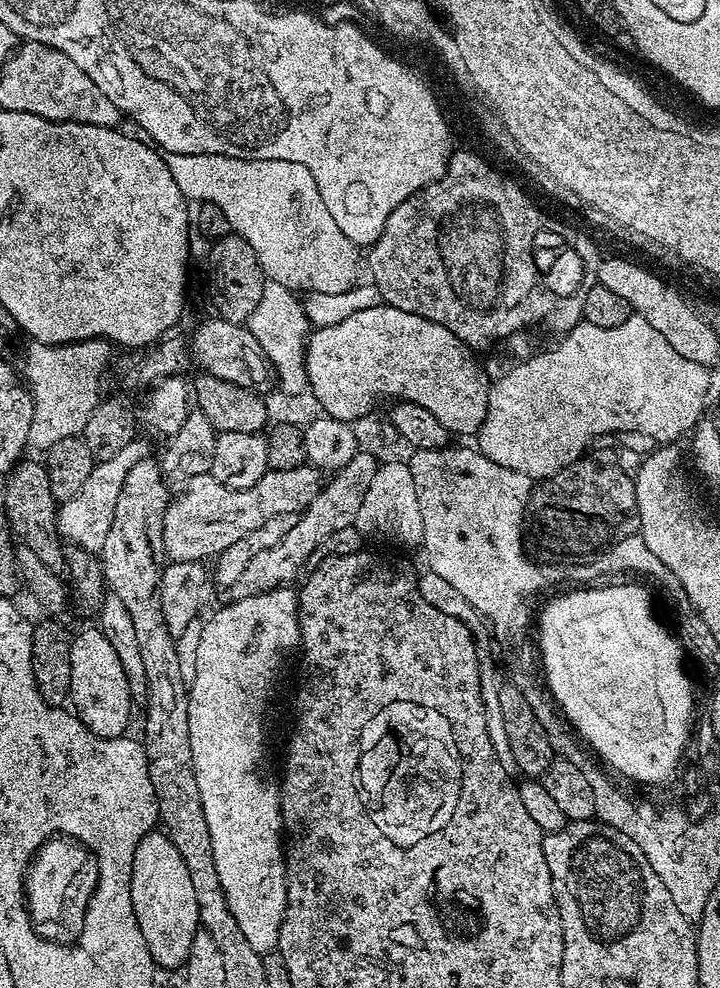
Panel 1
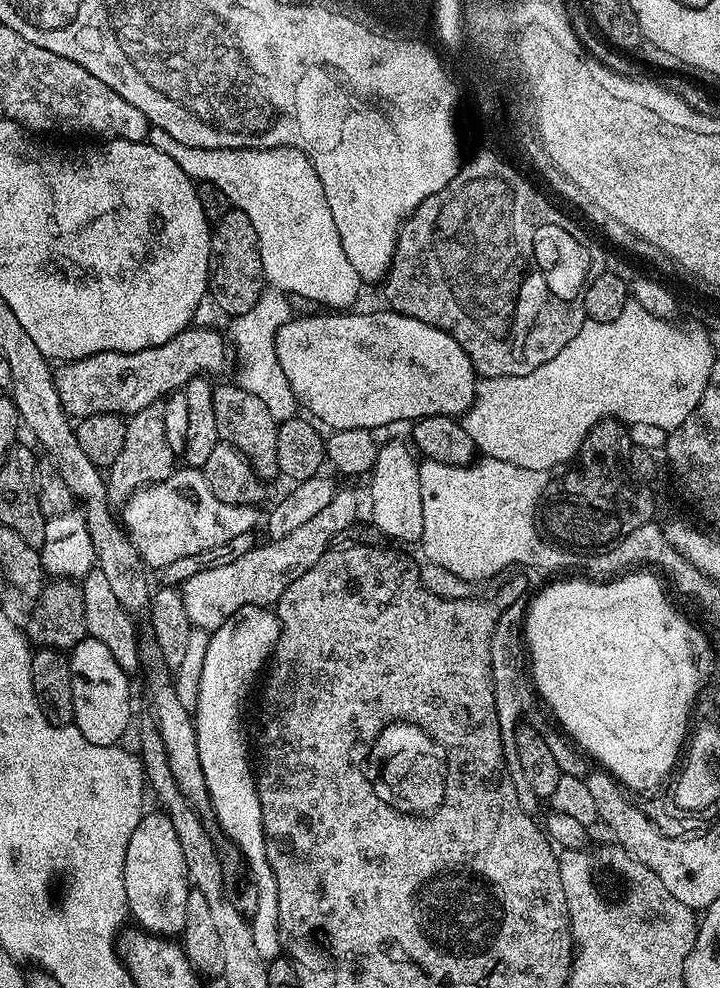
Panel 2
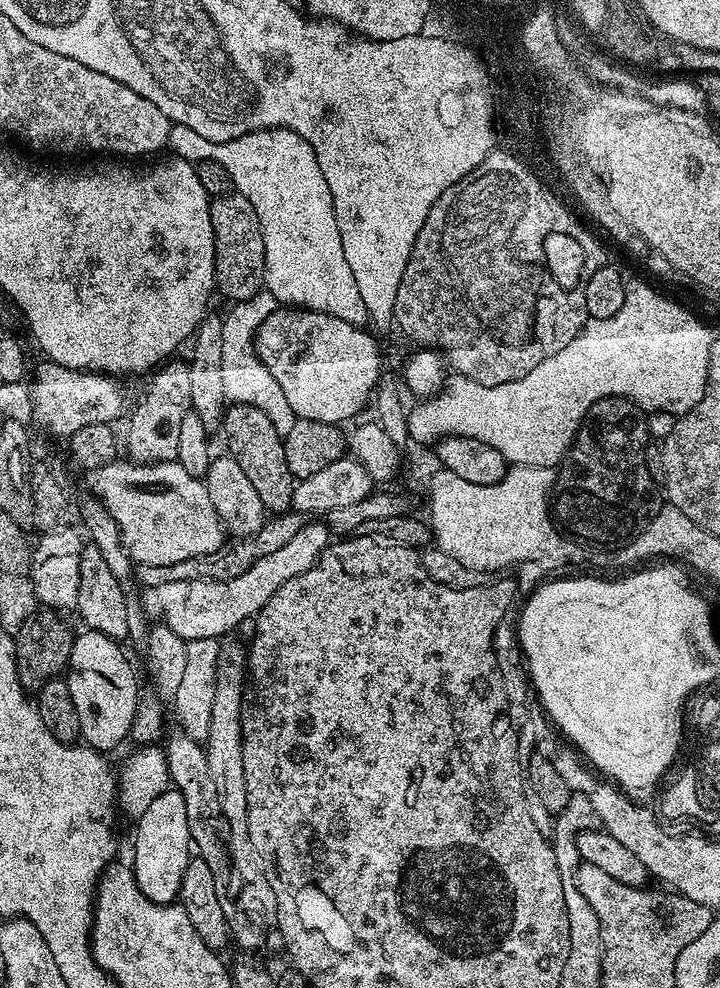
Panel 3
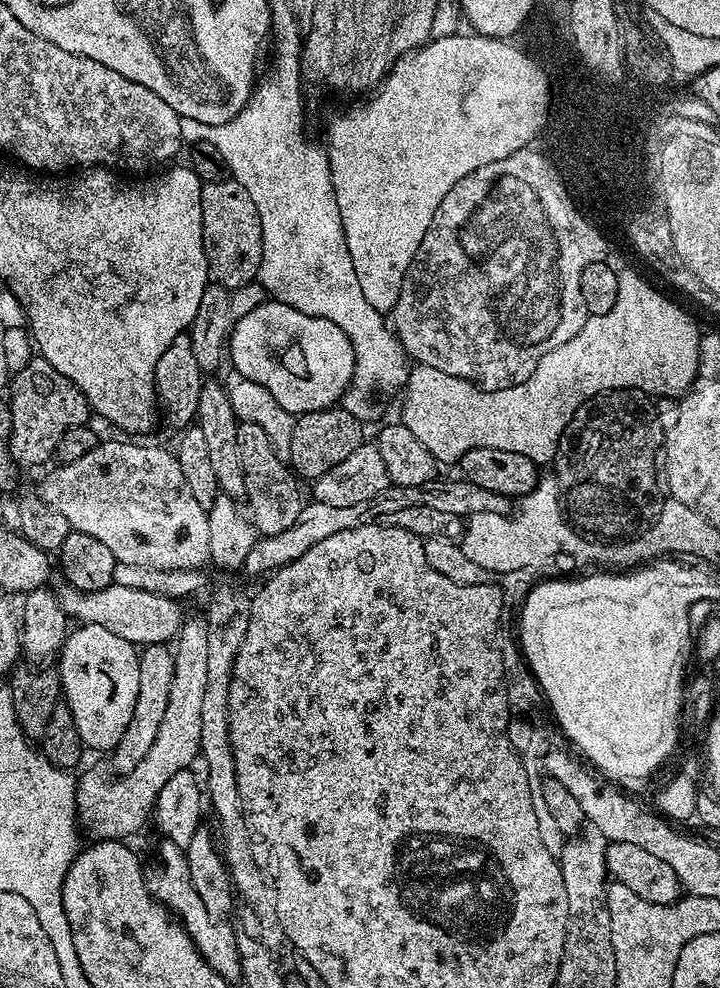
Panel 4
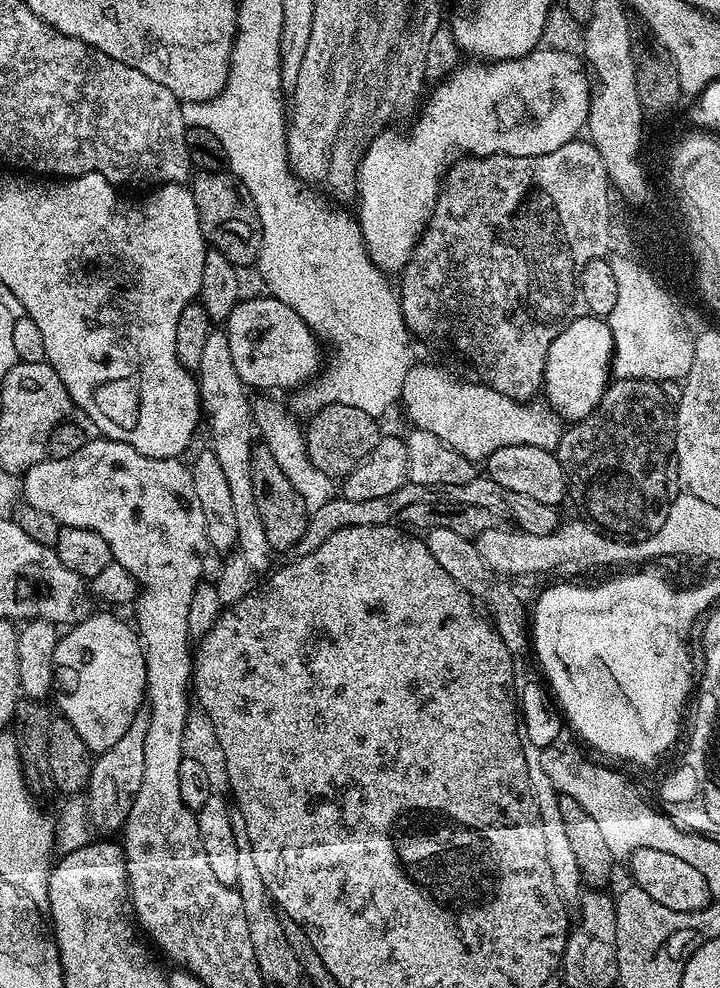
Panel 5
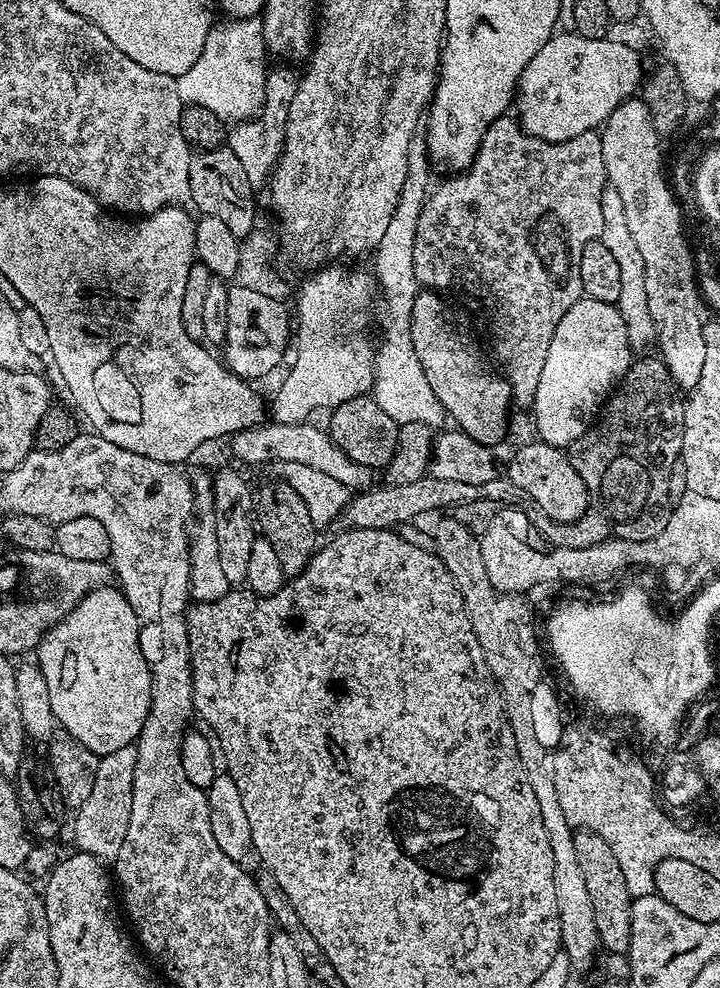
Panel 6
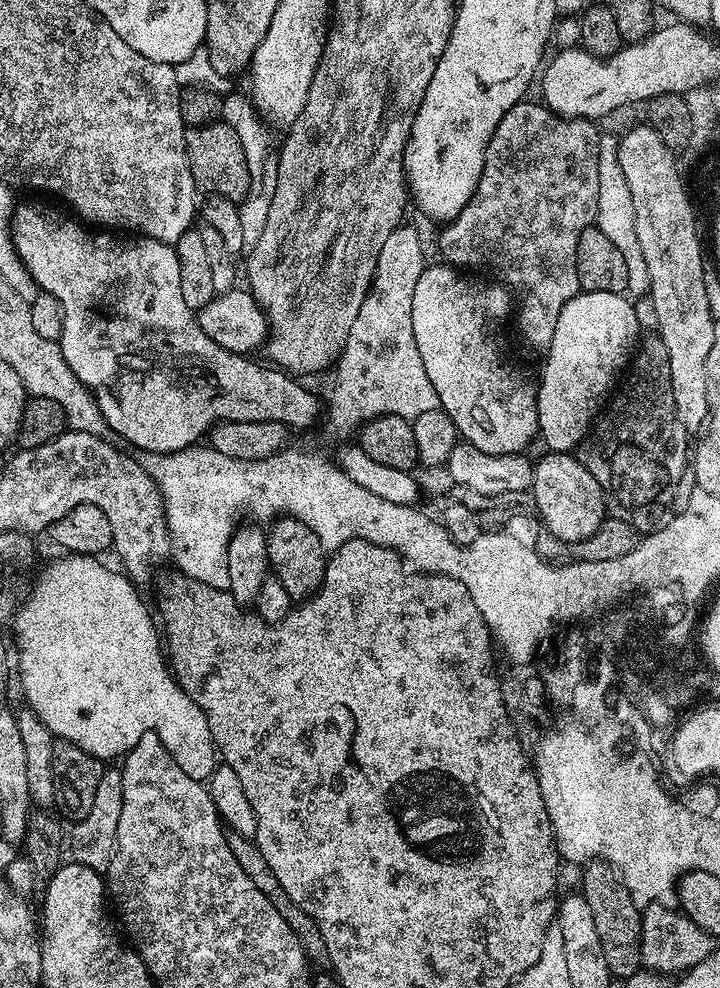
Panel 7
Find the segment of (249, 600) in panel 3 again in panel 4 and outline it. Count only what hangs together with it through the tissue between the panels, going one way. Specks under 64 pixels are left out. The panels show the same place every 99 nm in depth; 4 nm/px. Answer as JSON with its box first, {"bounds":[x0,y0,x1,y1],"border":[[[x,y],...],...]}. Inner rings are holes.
{"bounds":[59,583,186,646],"border":[[[112,583],[106,590],[78,590],[71,586],[59,589],[60,604],[64,612],[73,621],[81,625],[93,624],[110,630],[110,634],[118,634],[118,638],[126,638],[126,642],[143,646],[146,644],[168,644],[175,641],[180,634],[180,626],[185,623],[186,615],[179,608],[175,599],[162,594],[149,594],[146,590],[130,590],[127,586]]]}

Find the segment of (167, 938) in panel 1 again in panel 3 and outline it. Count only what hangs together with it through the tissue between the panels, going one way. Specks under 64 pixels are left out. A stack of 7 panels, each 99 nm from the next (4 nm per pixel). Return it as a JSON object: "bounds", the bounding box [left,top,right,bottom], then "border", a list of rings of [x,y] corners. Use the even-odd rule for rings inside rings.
{"bounds":[130,790,193,904],"border":[[[177,790],[165,791],[150,806],[150,810],[146,810],[146,814],[142,814],[140,820],[135,821],[136,837],[132,840],[132,860],[130,859],[130,867],[134,878],[138,882],[138,890],[142,890],[142,894],[146,894],[146,898],[150,898],[150,902],[155,904],[171,904],[180,895],[180,887],[182,886],[182,874],[186,874],[186,866],[190,859],[190,849],[193,842],[190,836],[190,830],[187,828],[186,805],[182,794]]]}

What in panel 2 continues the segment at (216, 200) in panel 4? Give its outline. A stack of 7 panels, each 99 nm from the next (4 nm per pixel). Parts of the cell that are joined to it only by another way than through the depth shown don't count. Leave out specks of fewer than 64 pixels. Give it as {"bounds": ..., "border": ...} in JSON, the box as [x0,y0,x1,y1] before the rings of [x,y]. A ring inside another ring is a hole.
{"bounds":[208,210,266,318],"border":[[[231,210],[220,221],[214,224],[212,230],[212,258],[208,261],[208,290],[210,300],[213,300],[228,318],[246,314],[254,302],[258,302],[261,292],[265,291],[266,281],[262,270],[262,254],[258,250],[258,234],[254,234],[254,226],[250,218],[239,210]]]}

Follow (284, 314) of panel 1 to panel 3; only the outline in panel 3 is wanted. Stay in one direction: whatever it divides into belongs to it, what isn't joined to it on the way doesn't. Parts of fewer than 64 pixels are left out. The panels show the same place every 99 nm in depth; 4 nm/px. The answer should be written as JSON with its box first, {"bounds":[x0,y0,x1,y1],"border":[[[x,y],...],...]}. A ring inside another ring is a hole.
{"bounds":[222,290,298,436],"border":[[[266,290],[254,293],[250,298],[235,301],[232,308],[222,319],[222,394],[228,404],[245,404],[262,410],[270,422],[274,422],[274,430],[280,436],[290,434],[290,426],[298,418],[294,410],[290,410],[290,402],[286,402],[286,393],[278,386],[274,374],[262,366],[256,353],[256,331],[270,314],[277,310],[278,302],[274,294]]]}

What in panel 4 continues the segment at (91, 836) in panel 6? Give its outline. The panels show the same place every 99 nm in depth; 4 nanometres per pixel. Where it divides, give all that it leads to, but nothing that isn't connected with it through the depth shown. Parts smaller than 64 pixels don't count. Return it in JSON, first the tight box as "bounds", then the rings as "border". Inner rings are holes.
{"bounds":[110,644,175,774],"border":[[[146,644],[139,653],[138,666],[138,702],[134,702],[134,714],[130,718],[130,726],[126,726],[122,738],[118,738],[118,746],[110,753],[111,771],[116,774],[127,774],[146,758],[150,746],[154,746],[154,738],[158,738],[158,726],[162,718],[166,718],[166,702],[170,702],[170,686],[174,682],[175,655],[168,644]]]}

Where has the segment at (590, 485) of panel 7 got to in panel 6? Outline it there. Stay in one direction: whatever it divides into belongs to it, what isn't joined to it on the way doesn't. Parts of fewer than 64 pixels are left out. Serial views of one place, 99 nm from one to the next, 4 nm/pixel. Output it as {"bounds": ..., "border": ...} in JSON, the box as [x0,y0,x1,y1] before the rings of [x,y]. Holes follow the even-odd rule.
{"bounds":[506,442,590,522],"border":[[[543,442],[535,443],[524,444],[513,454],[512,461],[508,464],[508,472],[506,472],[507,479],[512,480],[514,486],[522,486],[522,490],[526,490],[526,494],[530,494],[530,498],[534,498],[534,502],[538,502],[540,509],[551,520],[556,522],[574,522],[582,518],[590,510],[590,497],[586,490],[586,482],[582,482],[578,470],[574,470],[574,466],[569,462],[565,449],[555,448]]]}

